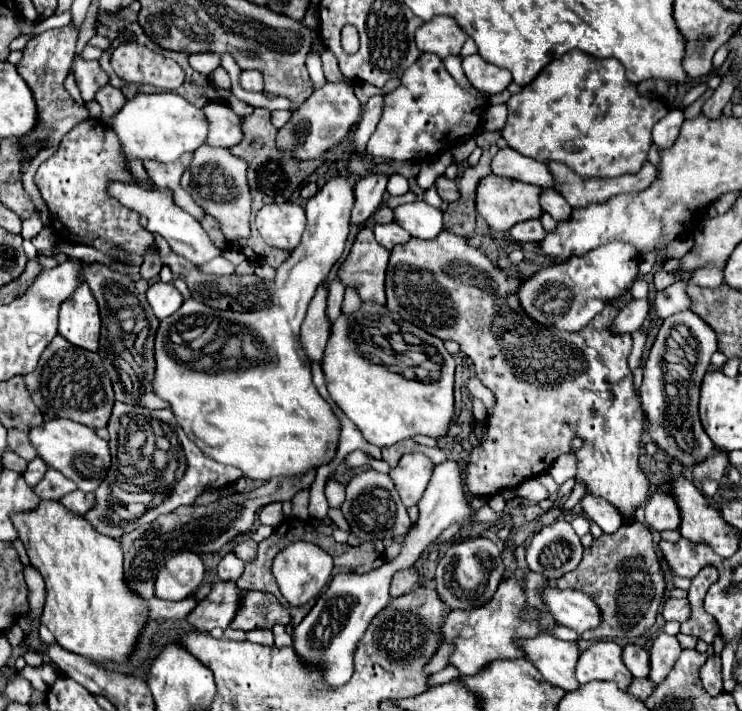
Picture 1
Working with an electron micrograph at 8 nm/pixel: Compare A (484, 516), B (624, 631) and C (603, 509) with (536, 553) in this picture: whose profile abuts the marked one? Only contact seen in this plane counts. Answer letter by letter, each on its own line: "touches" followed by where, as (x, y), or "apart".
A: apart
B: touches (579, 563)
C: apart

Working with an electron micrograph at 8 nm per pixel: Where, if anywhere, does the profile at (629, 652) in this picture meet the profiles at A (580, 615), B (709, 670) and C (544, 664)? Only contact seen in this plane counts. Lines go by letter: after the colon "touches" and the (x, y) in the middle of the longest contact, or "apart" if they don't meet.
A: apart
B: apart
C: apart

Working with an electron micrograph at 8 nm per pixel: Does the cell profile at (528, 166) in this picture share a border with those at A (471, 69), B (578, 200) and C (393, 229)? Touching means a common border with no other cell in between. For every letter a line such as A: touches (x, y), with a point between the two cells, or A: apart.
A: apart
B: touches (552, 175)
C: apart

